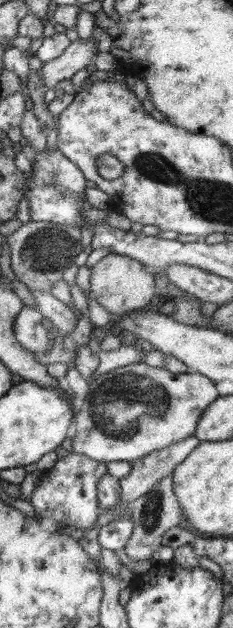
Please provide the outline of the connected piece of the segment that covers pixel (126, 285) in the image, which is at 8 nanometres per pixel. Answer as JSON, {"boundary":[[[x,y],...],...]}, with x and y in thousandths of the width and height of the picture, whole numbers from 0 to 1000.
{"boundary":[[[472,401],[416,420],[391,425],[386,465],[421,484],[494,505],[558,503],[575,495],[627,489],[661,473],[661,438],[627,432],[614,419]]]}

